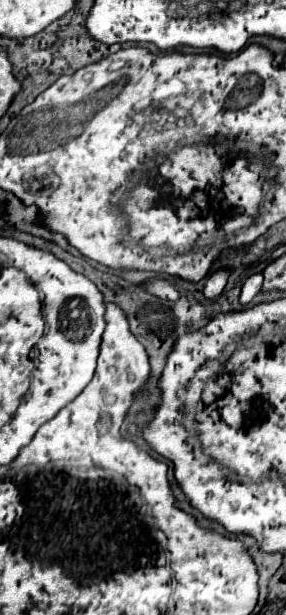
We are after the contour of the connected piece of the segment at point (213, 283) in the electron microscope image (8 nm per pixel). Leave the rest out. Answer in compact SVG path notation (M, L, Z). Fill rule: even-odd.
M225 267L217 269L205 283L205 297L211 297L211 299L217 297L223 291L227 279L229 279L229 269L225 269Z

